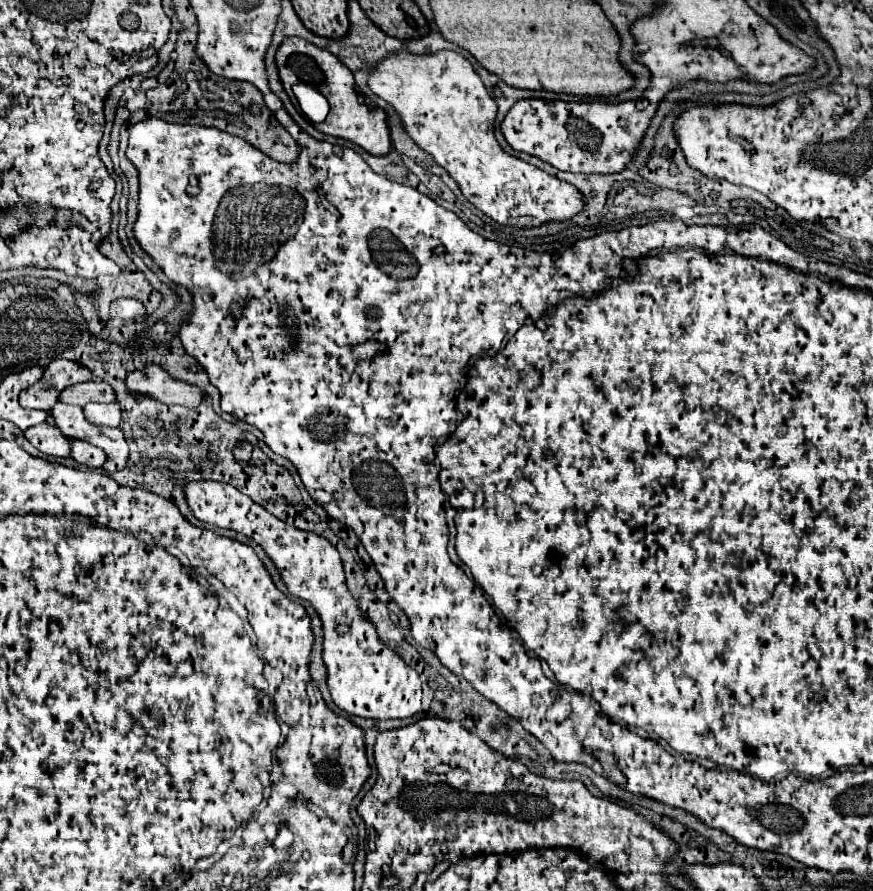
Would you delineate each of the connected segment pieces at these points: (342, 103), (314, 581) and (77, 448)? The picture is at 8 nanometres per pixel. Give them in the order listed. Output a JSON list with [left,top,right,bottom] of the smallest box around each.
[[275,36,391,156],[185,482,421,720],[69,440,105,468]]

